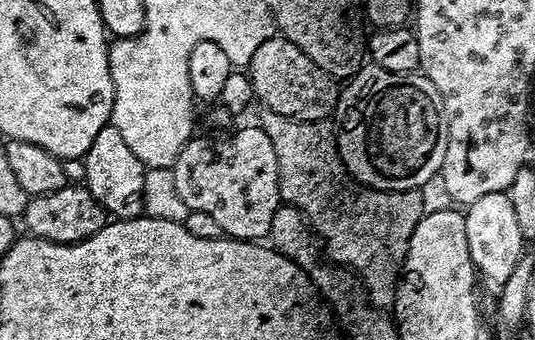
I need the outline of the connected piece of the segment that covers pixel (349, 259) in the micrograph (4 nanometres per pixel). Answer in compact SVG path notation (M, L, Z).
M264 110L262 114L263 132L269 137L269 141L273 141L273 149L277 153L282 194L286 198L288 195L292 204L302 205L304 216L312 224L322 221L323 214L330 209L331 203L339 203L331 220L323 227L328 253L336 259L336 264L346 265L348 268L356 267L351 268L356 272L363 271L362 278L365 283L367 278L366 286L369 288L370 298L376 304L390 304L393 299L392 288L397 283L395 266L398 263L400 266L406 260L411 235L425 214L423 199L419 196L422 194L415 189L359 189L348 203L343 203L350 197L351 191L343 184L345 168L337 158L337 143L332 132L330 135L319 123L300 123L297 119L286 119L268 110Z

